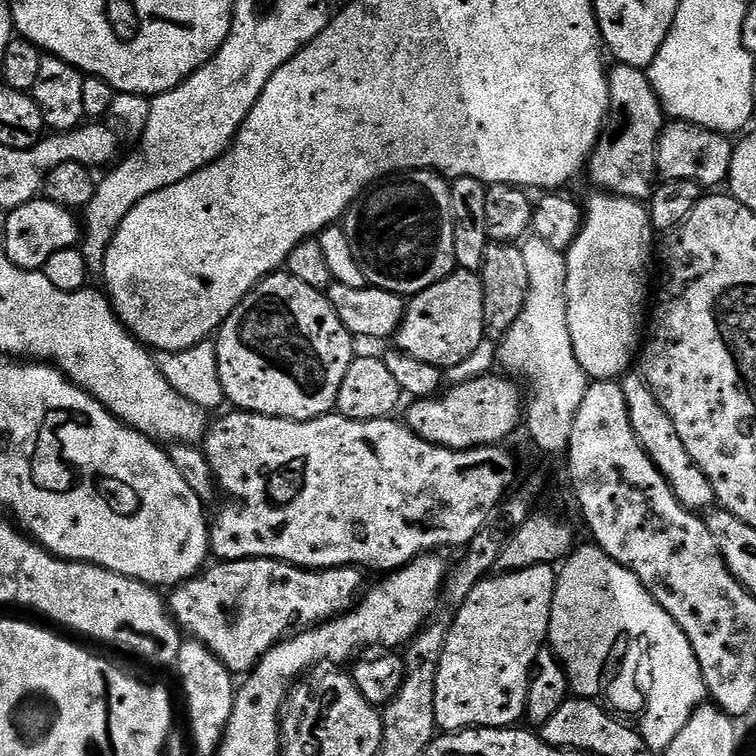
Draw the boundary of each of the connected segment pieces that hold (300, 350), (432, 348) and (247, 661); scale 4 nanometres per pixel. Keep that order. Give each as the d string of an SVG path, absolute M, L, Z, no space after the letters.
M287 270L272 273L233 310L230 318L215 333L218 354L218 378L222 378L224 399L233 409L256 412L260 416L277 416L283 420L316 420L329 415L336 407L342 378L354 359L352 333L342 326L342 318L334 310L325 293L306 286Z
M460 268L442 278L442 282L434 282L434 286L422 290L407 301L404 317L400 319L400 327L396 329L395 347L418 362L447 370L458 366L458 362L466 362L466 358L470 358L470 354L474 354L474 350L478 350L478 346L485 343L485 322L486 294L480 281L480 273Z
M225 560L213 563L191 580L175 585L170 592L172 597L167 597L166 604L181 633L206 645L227 666L229 672L247 674L281 640L302 632L305 628L325 624L334 616L351 612L365 591L364 576L361 569L353 567L313 570L295 568L281 560Z

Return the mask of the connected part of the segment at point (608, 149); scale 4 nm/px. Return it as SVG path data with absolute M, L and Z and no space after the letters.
M617 63L615 67L616 69L608 72L608 118L604 121L604 130L592 151L592 158L586 165L586 176L600 187L597 189L601 193L644 202L651 197L658 180L656 147L660 141L660 131L666 123L666 113L648 81L647 71L621 63Z

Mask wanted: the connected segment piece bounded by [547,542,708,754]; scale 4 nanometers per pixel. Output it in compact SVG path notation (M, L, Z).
M588 542L585 548L579 548L577 547L563 561L564 569L562 567L559 569L556 578L556 593L550 610L547 643L555 652L560 665L566 670L568 687L573 697L600 698L604 692L605 698L616 708L640 708L640 724L638 723L640 737L644 739L646 746L650 746L650 750L654 754L663 754L670 746L670 742L674 742L674 738L678 738L678 734L682 734L682 726L686 726L686 722L690 722L690 718L696 713L697 708L705 703L708 696L708 688L704 684L702 670L698 666L698 658L694 658L690 638L686 638L686 634L682 634L682 626L678 626L678 622L674 622L674 618L670 618L670 614L666 614L666 610L662 610L662 606L658 606L658 602L650 594L650 590L646 590L646 586L642 586L640 579L630 570L626 570L626 566L614 562L614 558L610 558L603 550L596 547L595 543Z

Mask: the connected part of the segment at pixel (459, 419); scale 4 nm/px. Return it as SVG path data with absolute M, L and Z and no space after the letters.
M496 375L479 376L449 387L448 393L445 391L437 398L413 399L406 417L408 428L438 448L466 450L503 445L504 439L516 427L520 428L525 419L526 396L520 393L520 384L515 379Z

